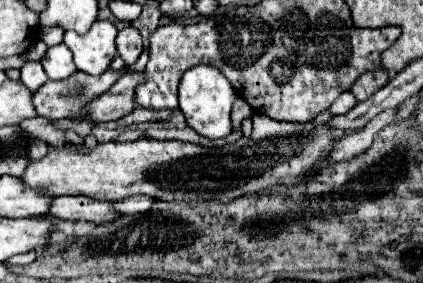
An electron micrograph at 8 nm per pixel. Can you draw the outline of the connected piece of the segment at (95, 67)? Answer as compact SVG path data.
M97 20L85 36L67 30L63 42L73 52L77 70L97 76L103 74L117 56L115 36L117 36L117 28L113 22Z

